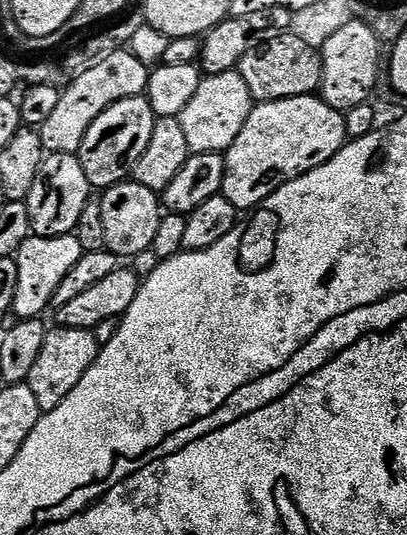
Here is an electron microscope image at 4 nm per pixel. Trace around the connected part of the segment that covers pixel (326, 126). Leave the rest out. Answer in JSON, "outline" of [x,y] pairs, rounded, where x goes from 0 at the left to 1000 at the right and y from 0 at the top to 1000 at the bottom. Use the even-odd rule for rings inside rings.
{"outline":[[[779,176],[740,178],[737,181],[708,181],[666,193],[636,193],[617,207],[600,241],[590,241],[590,256],[553,284],[555,329],[543,363],[553,364],[587,396],[614,398],[644,385],[678,353],[688,353],[708,338],[796,308],[838,275],[850,273],[855,254],[850,249],[850,217],[843,209],[816,204]]]}

